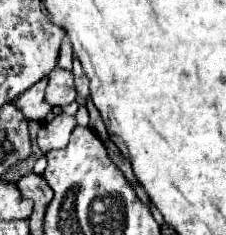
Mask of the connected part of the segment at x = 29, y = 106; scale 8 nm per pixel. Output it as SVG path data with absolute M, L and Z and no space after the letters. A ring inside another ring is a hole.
M46 79L42 83L36 83L36 87L30 87L26 95L20 95L16 99L16 107L24 113L28 121L46 121L46 117L52 113L52 105L44 101L44 89L46 89Z

